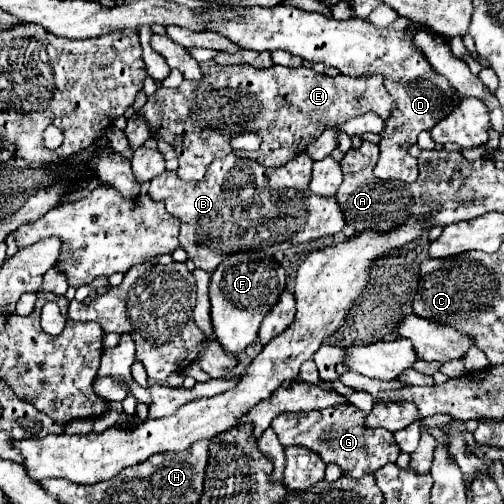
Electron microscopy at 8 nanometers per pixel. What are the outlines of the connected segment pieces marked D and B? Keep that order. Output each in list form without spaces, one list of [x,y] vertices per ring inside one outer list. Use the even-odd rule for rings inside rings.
[[[224,6],[228,12],[232,12],[232,18],[220,20],[216,14],[208,16],[212,20],[206,20],[208,30],[220,32],[222,36],[230,38],[232,42],[236,42],[240,48],[248,48],[248,50],[286,50],[290,54],[296,54],[308,62],[324,62],[326,66],[336,66],[342,74],[348,76],[358,76],[358,70],[380,70],[380,74],[384,76],[384,86],[388,90],[388,94],[394,98],[396,102],[396,110],[392,112],[392,116],[385,121],[385,128],[381,134],[380,140],[380,160],[374,168],[374,174],[382,180],[386,178],[394,178],[394,180],[404,180],[404,182],[414,182],[418,178],[418,166],[416,166],[416,158],[408,156],[408,146],[412,146],[417,142],[417,137],[422,131],[432,130],[432,124],[436,124],[436,120],[442,120],[444,116],[448,116],[448,112],[452,110],[452,86],[434,72],[434,68],[424,60],[424,56],[420,56],[420,52],[416,48],[412,48],[412,32],[422,30],[420,24],[412,24],[404,18],[398,18],[396,22],[392,22],[386,28],[374,28],[370,26],[366,20],[360,18],[352,18],[352,20],[334,20],[334,18],[324,18],[320,12],[306,12],[294,6],[252,6],[252,8],[230,8]]]
[[[306,152],[276,168],[266,168],[250,158],[238,158],[236,154],[228,154],[224,158],[214,160],[200,182],[186,182],[178,178],[176,172],[166,170],[160,176],[156,176],[156,180],[150,182],[148,194],[152,200],[164,202],[168,214],[180,220],[180,236],[178,236],[180,246],[186,250],[188,258],[196,264],[196,268],[214,272],[216,266],[234,252],[252,250],[262,254],[274,254],[278,250],[288,250],[298,244],[334,236],[344,228],[344,216],[340,212],[340,206],[336,204],[336,198],[334,196],[322,198],[308,192],[312,164],[314,160]],[[228,176],[244,176],[244,178],[252,178],[252,182],[246,182],[244,186],[228,186]]]

